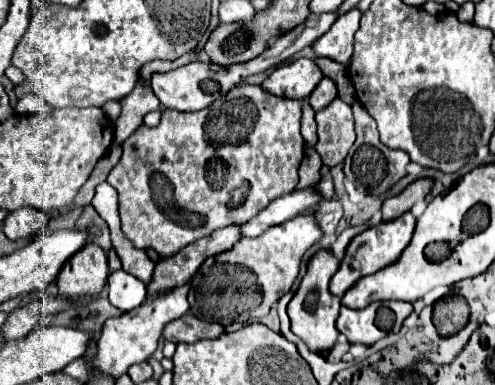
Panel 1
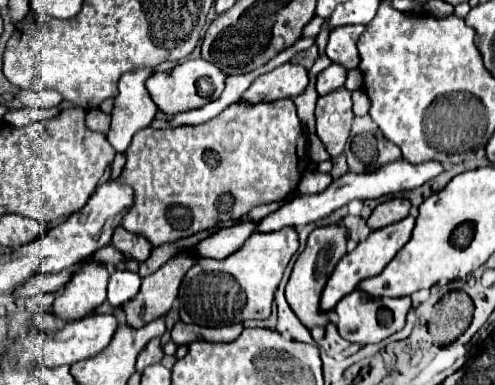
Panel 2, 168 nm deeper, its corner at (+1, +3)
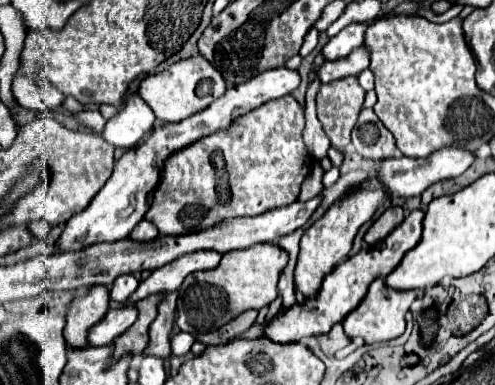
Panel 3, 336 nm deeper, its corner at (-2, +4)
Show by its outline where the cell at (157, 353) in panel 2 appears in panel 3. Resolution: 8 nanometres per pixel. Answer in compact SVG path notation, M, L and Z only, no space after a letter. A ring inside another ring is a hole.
M171 292L159 304L159 314L149 328L149 344L141 356L157 356L163 360L171 356L169 334L175 322L175 300L177 300L177 292Z

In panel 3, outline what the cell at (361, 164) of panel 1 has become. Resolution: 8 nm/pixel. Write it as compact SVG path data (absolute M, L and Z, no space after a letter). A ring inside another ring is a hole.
M371 108L361 110L351 134L351 144L359 156L369 160L385 160L397 154L395 138L389 130L385 130L385 126Z

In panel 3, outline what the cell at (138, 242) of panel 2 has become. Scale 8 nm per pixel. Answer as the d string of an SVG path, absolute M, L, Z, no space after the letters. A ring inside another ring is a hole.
M141 220L141 224L137 224L137 228L133 228L133 232L129 234L129 240L155 240L157 234L159 232L151 222Z

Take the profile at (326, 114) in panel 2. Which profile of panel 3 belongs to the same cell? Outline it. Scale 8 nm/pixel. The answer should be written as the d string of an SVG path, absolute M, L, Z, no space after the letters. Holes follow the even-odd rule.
M355 76L321 86L317 94L317 118L335 150L345 150L349 146L363 96L365 92Z

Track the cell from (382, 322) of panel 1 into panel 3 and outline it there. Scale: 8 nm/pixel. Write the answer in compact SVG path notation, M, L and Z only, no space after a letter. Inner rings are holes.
M379 278L379 280L371 282L371 286L369 286L365 298L361 300L361 304L345 316L345 320L343 320L345 334L349 338L361 336L365 340L365 344L377 344L377 342L393 340L393 338L397 338L405 332L405 314L409 312L409 306L411 306L413 300L415 300L413 290L399 292L399 290L387 288L385 282Z

